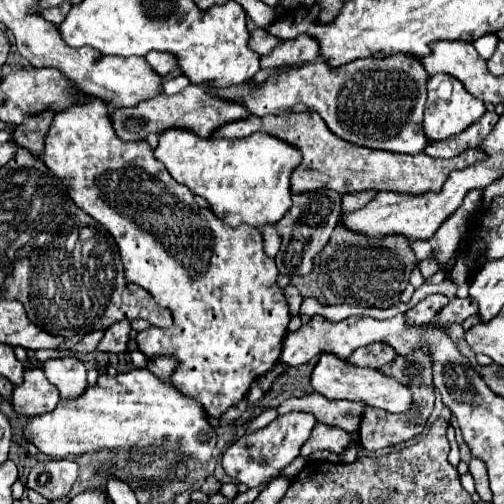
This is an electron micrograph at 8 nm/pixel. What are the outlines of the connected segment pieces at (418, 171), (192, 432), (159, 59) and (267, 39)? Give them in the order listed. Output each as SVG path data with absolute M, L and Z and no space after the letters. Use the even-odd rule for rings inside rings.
M304 111L304 113L282 113L282 115L266 115L256 117L248 115L246 119L226 123L218 127L210 137L244 137L252 133L268 133L272 137L278 137L286 141L288 145L296 147L302 153L300 165L290 175L290 191L292 193L308 193L316 189L332 189L338 193L352 193L352 191L364 191L364 189L376 189L376 191L396 191L396 193L408 193L408 195L422 195L428 191L440 191L448 175L456 169L466 169L468 165L482 161L484 151L476 149L482 139L492 131L492 127L498 123L498 113L486 111L476 123L472 123L468 129L464 129L456 139L446 139L444 143L432 143L432 147L426 147L426 153L416 155L400 155L400 153L388 153L378 149L366 149L356 147L350 143L342 143L332 131L328 131L326 123L316 113ZM472 149L472 151L466 151ZM464 151L464 155L460 155ZM456 157L456 159L452 159Z
M134 369L114 377L100 375L96 385L86 385L82 395L60 399L54 411L26 419L22 433L28 443L52 459L92 453L102 447L138 445L174 449L186 457L208 461L216 447L216 435L204 409L194 399L180 395L172 383L160 383L148 369Z
M152 51L152 55L146 57L146 63L152 67L154 73L158 75L168 75L172 69L176 69L176 63L172 63L172 55L156 55L156 51Z
M252 29L250 31L250 39L248 39L248 47L258 53L258 55L268 55L268 51L272 51L272 47L276 47L280 41L272 35L268 35L264 29Z

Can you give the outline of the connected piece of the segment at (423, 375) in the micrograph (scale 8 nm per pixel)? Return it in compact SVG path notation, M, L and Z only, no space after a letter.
M416 345L412 351L408 351L406 355L396 355L396 359L392 361L392 365L384 365L378 369L382 375L388 375L396 381L400 381L402 385L408 385L412 391L412 407L404 413L364 413L360 419L360 441L362 447L368 451L374 449L384 449L390 445L398 445L404 443L416 435L420 435L426 427L426 421L432 413L434 407L434 383L432 383L432 359L428 355L428 351L422 345Z

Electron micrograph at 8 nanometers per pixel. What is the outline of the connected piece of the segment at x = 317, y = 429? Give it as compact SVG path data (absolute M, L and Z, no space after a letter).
M316 423L310 439L300 449L300 457L308 457L314 451L342 453L348 445L350 445L350 435L346 431L340 431L338 427L328 427L324 423Z

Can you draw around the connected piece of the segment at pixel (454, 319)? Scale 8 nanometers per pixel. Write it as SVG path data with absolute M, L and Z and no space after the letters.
M450 299L440 313L436 313L436 317L430 321L434 327L448 327L450 323L464 323L470 315L476 313L476 303L466 303L466 299Z

